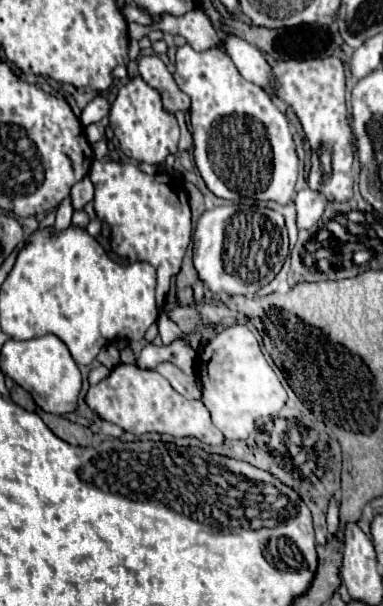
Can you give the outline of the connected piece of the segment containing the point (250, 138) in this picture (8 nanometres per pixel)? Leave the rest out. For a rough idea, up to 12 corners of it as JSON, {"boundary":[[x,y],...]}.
{"boundary":[[178,47],[194,163],[230,201],[290,203],[298,155],[222,49]]}

